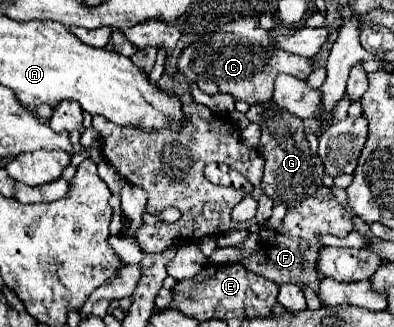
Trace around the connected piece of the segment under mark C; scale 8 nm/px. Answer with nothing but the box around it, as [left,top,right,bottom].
[177,17,313,105]

